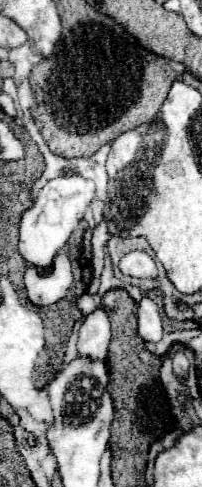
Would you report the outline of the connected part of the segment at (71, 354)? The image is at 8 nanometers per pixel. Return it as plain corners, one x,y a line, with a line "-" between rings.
79,319
75,322
72,333
68,339
69,342
67,342
67,345
66,345
66,351
64,354
62,366
59,369
59,371
57,371
56,375
60,371
62,371
65,367
67,367
68,364
77,357
77,343
76,343
76,341
78,340
78,332
79,332
79,328
80,328
82,322
83,322
82,319

